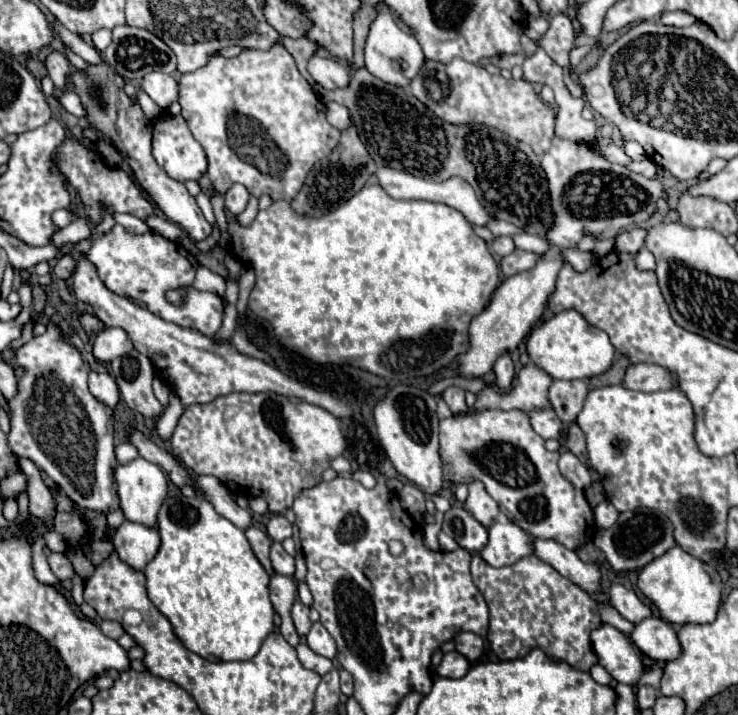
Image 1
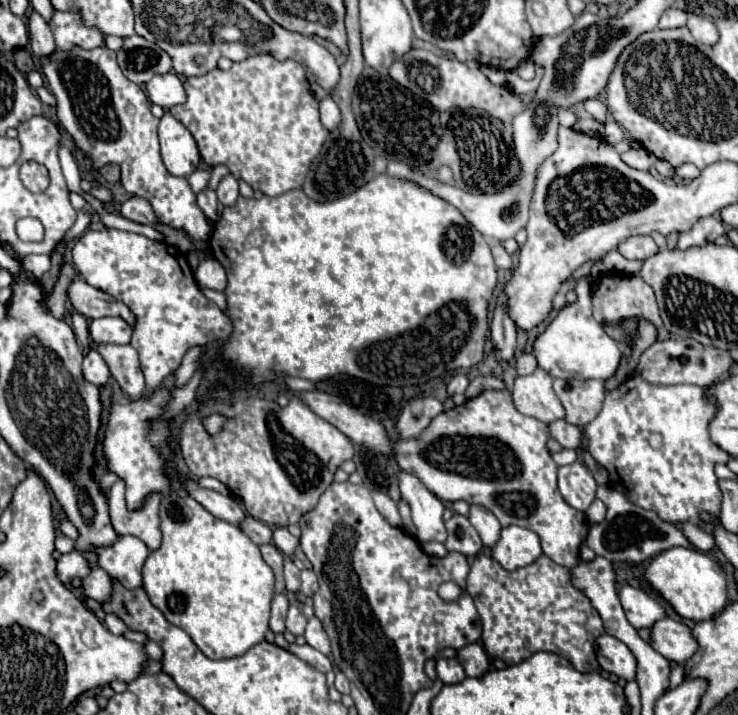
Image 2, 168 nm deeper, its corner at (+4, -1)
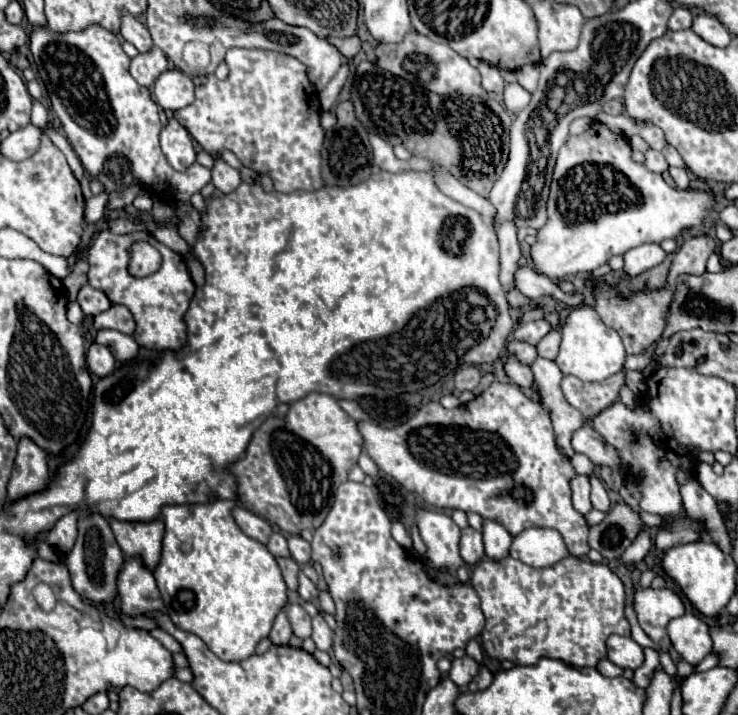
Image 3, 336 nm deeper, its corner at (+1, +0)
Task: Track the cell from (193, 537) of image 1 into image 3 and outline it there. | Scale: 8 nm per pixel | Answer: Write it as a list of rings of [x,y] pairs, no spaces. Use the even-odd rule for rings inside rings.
[[[234,500],[164,506],[162,520],[166,524],[166,534],[162,544],[162,560],[154,568],[154,578],[172,622],[182,630],[200,636],[220,660],[228,662],[238,662],[252,656],[258,642],[268,636],[278,610],[286,604],[286,584],[274,556],[264,544],[246,536],[236,526],[230,514],[234,506]]]

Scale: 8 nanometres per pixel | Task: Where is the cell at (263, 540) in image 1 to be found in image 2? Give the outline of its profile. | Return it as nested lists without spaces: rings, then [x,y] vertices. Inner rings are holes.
[[[269,543],[269,545],[261,545],[261,555],[265,559],[265,563],[273,569],[275,573],[275,591],[277,593],[285,593],[285,579],[283,579],[283,553],[279,553],[279,549]]]

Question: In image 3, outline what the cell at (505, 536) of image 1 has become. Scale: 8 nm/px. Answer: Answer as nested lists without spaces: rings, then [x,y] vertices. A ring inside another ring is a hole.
[[[528,528],[512,538],[510,556],[532,568],[546,568],[566,558],[568,550],[556,530]]]

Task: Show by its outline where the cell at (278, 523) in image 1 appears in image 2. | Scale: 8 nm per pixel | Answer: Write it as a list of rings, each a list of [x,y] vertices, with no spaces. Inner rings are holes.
[[[277,527],[277,529],[273,531],[273,543],[279,547],[279,551],[281,551],[283,555],[293,557],[293,551],[295,551],[295,547],[299,545],[299,539],[293,537],[285,527]]]

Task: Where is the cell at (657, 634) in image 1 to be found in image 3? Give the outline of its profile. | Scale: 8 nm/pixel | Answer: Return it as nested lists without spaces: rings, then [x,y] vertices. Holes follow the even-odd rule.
[[[684,614],[680,618],[674,618],[668,624],[668,636],[674,650],[688,664],[698,664],[704,656],[712,652],[708,626],[696,614]]]

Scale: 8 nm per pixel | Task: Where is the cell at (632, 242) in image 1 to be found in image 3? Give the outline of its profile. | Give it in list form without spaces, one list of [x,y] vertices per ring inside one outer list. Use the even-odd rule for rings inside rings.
[[[640,244],[624,254],[624,270],[630,276],[638,276],[660,264],[664,256],[666,252],[660,248],[660,244]]]

